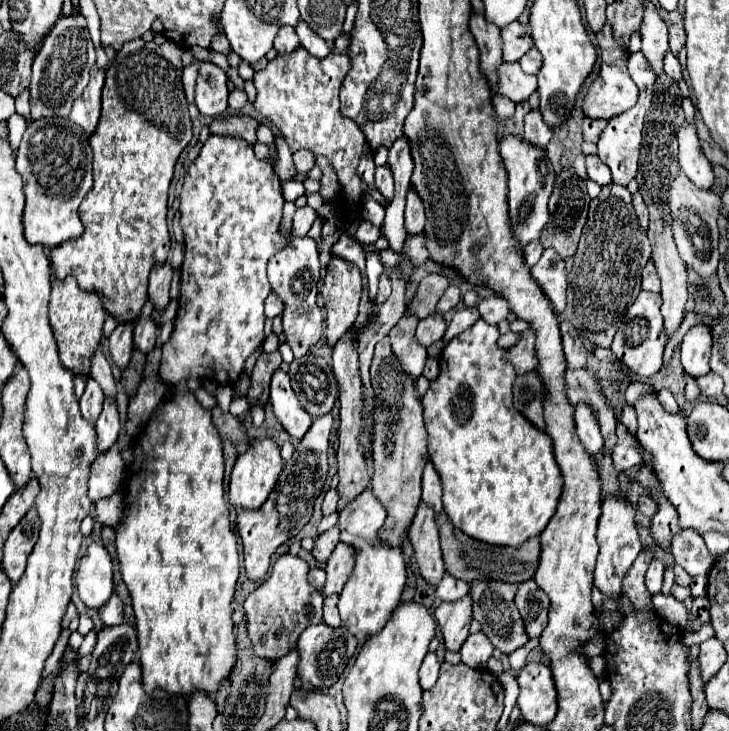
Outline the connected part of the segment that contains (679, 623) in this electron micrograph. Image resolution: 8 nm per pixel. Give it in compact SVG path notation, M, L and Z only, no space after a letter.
M655 594L653 595L653 606L657 610L657 614L667 620L669 624L677 626L677 628L685 628L685 622L687 622L687 610L683 606L683 602L675 600L673 596L665 596L665 594Z

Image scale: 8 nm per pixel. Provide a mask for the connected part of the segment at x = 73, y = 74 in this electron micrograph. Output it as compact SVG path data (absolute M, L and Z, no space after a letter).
M81 14L63 16L57 26L53 28L53 34L45 40L45 46L39 50L39 54L33 60L33 74L31 74L31 118L53 118L61 116L67 118L73 98L81 94L81 90L89 82L89 70L95 64L95 50L93 42L87 30L87 22Z

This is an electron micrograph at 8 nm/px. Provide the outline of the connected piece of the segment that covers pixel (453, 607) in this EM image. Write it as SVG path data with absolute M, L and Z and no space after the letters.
M467 594L461 600L455 602L441 602L435 608L435 620L441 628L443 642L447 650L459 652L463 642L469 636L469 624L473 620L473 600L471 594Z

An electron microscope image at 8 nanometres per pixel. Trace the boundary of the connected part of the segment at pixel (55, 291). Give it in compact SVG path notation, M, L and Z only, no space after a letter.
M53 278L51 298L49 298L49 322L51 330L57 342L57 352L61 364L73 372L75 376L89 378L91 358L103 338L103 322L105 322L105 308L97 294L85 294L83 290L77 290L75 278L65 278L63 282L57 282Z

